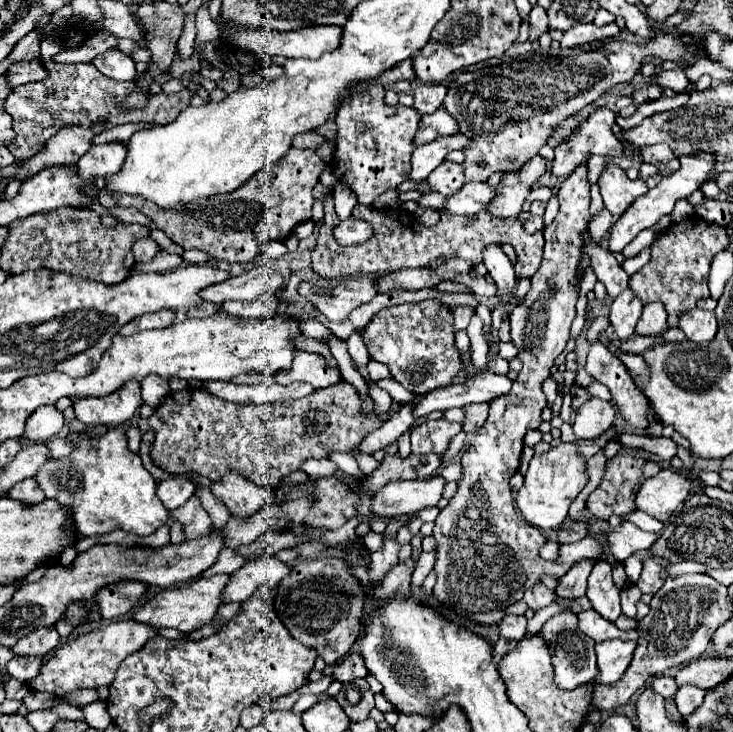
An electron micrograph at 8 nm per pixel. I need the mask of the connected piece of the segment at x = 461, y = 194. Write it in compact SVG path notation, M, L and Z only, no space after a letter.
M464 183L460 191L446 197L440 211L446 211L450 215L472 217L472 215L484 211L492 197L494 197L494 191L488 189L486 183Z

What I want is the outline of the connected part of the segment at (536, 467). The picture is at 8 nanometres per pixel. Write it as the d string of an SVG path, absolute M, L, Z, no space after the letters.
M560 443L546 453L536 453L530 459L528 471L524 475L524 485L516 493L516 505L522 513L522 517L530 525L534 525L542 531L552 531L552 529L562 527L562 523L566 521L566 515L568 515L568 507L572 505L576 495L588 483L586 469L588 469L586 459L580 457L576 445Z

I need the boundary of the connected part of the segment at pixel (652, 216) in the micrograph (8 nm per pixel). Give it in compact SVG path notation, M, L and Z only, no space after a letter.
M702 153L702 155L688 155L688 157L680 157L680 169L676 173L672 173L670 177L664 177L658 187L650 189L642 199L636 199L632 205L630 205L630 211L626 211L626 215L622 215L608 231L608 251L612 253L620 253L640 231L644 229L650 229L662 215L668 215L672 209L674 209L674 203L678 199L686 199L690 197L700 185L702 181L710 175L714 167L714 157L708 155L708 153Z

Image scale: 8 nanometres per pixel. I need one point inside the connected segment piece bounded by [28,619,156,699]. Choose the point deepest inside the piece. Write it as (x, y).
(90, 660)

